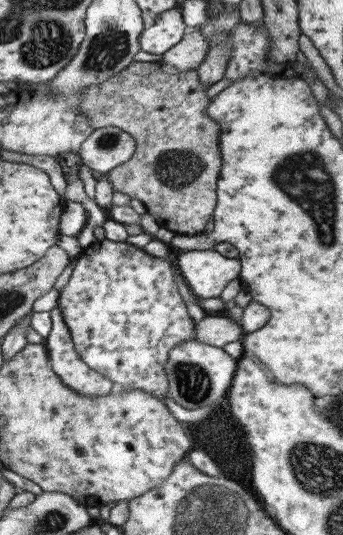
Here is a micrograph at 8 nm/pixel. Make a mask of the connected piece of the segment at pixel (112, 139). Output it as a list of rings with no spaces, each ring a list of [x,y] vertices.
[[[118,127],[96,129],[83,143],[83,163],[101,174],[131,161],[136,153],[136,139]]]

